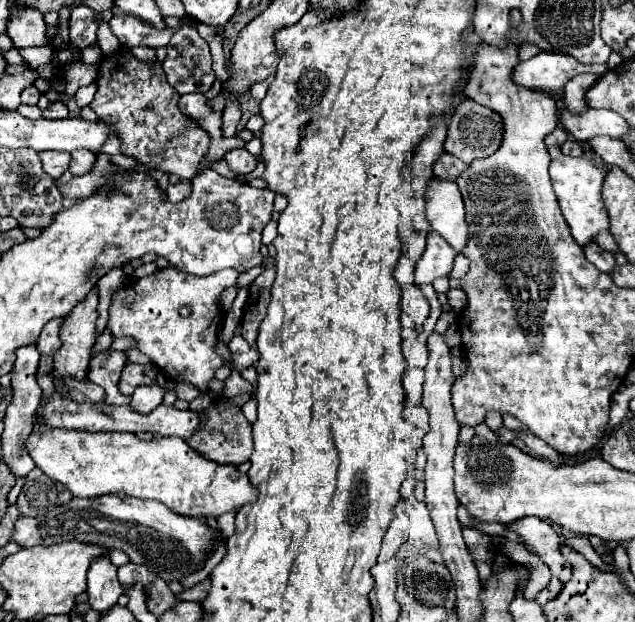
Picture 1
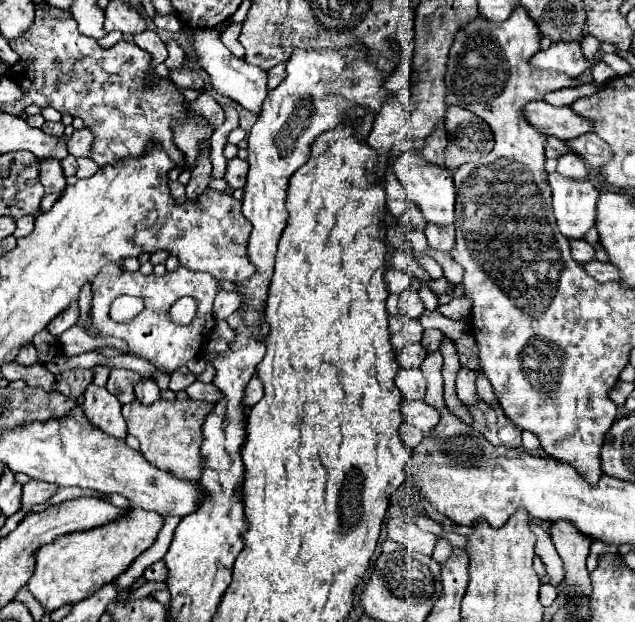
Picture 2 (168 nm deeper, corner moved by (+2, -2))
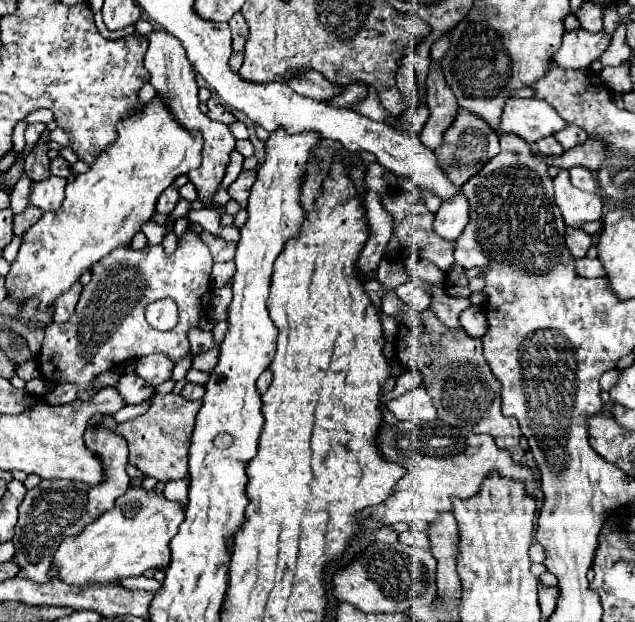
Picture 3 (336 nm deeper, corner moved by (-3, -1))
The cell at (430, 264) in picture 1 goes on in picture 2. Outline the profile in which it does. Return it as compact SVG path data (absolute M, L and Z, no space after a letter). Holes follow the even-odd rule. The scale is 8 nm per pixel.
M428 224L426 226L426 238L428 238L428 246L432 250L442 250L446 254L450 254L456 246L454 242L454 226L450 228L438 228L436 224Z

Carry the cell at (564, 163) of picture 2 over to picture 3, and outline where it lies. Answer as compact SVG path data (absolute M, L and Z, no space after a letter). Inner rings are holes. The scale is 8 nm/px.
M573 167L569 169L571 173L571 183L581 189L581 191L589 191L589 193L595 193L597 191L597 183L595 183L595 177L591 171L587 171L585 167Z

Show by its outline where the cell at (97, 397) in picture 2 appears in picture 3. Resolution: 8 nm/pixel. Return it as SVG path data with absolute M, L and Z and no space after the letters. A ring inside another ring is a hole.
M111 415L103 417L103 427L85 431L85 445L91 453L99 455L103 460L103 481L95 487L77 483L77 481L41 481L35 489L29 489L23 503L19 505L19 519L15 525L15 557L13 561L25 571L25 575L35 583L47 583L59 575L57 567L53 565L53 555L61 545L63 537L79 535L91 521L95 521L105 511L113 509L115 499L121 497L129 489L129 475L125 473L127 467L127 443L113 433L117 427Z

